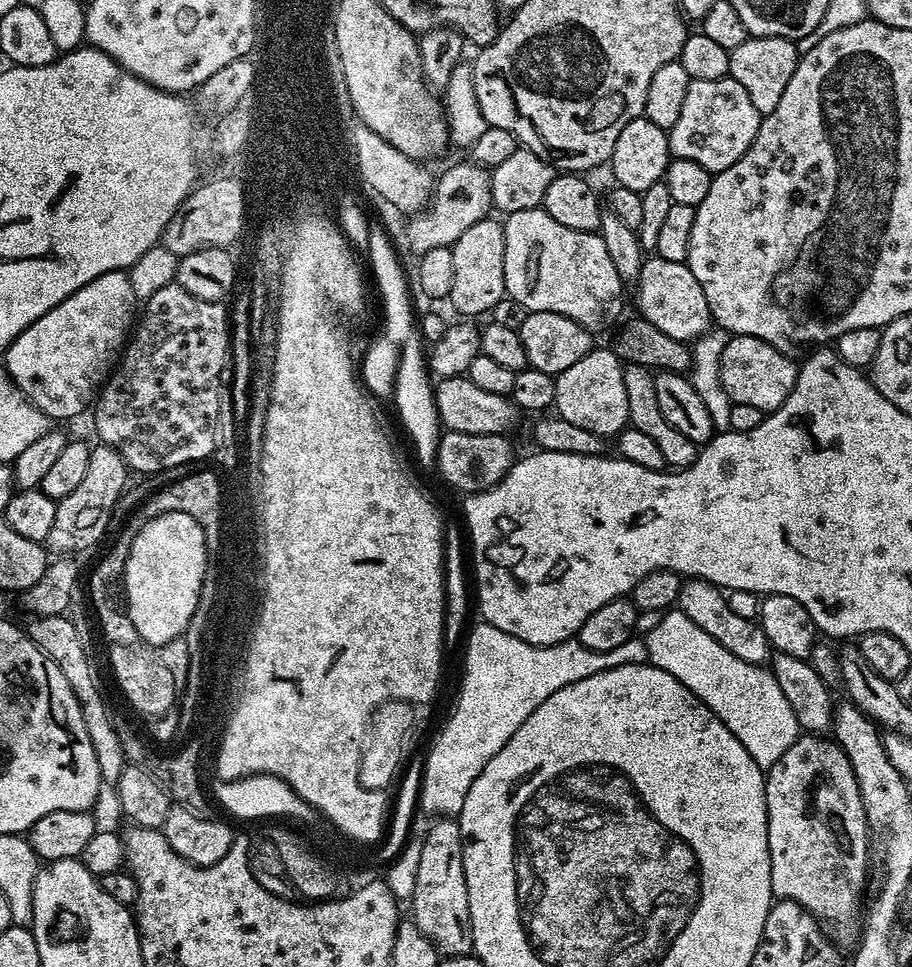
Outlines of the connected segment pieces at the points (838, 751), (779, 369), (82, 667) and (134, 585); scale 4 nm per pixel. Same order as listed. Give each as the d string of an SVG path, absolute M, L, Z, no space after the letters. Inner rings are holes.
M801 734L797 736L796 741L774 762L774 766L767 769L764 777L764 793L766 794L766 814L768 815L768 849L770 850L770 886L772 894L776 900L792 900L798 902L807 909L816 919L827 922L833 926L831 928L831 937L833 941L840 946L844 944L853 945L860 934L860 917L862 906L860 904L864 896L864 883L868 880L868 852L870 853L869 832L867 826L866 812L863 810L862 795L859 794L858 781L854 770L847 758L847 754L836 743L835 739L825 738L820 734Z
M732 336L726 350L722 350L720 377L726 394L733 404L742 406L758 406L765 414L775 412L786 402L790 390L794 390L794 382L798 364L789 353L779 352L770 342L753 336Z
M67 615L36 616L26 624L26 631L30 639L54 662L54 666L62 670L66 682L70 682L70 690L74 690L74 698L78 698L78 706L82 710L82 722L86 722L86 734L90 734L90 746L94 746L94 758L98 758L101 781L112 786L126 763L120 732L112 725L108 708L100 697L100 688L96 685L96 676L92 673L92 664L88 661L87 650L84 649L84 640L80 637L75 622L68 619Z
M171 512L141 523L126 553L126 570L122 581L122 596L126 601L126 614L132 620L132 629L146 645L163 646L185 635L188 623L194 617L207 570L207 544L202 526L190 514Z

